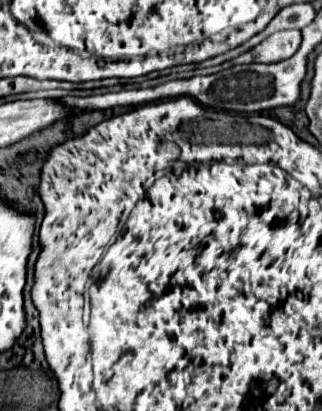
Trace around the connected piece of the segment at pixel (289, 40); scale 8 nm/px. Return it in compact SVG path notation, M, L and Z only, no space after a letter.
M286 30L268 36L264 42L254 46L244 56L234 58L230 64L248 64L248 62L280 62L296 54L302 44L300 30Z

